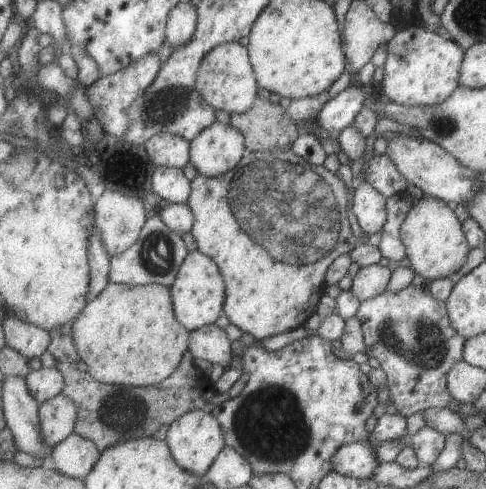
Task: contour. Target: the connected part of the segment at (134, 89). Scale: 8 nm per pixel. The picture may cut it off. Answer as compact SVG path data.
M157 52L150 53L148 56L138 59L138 62L130 63L128 68L99 78L88 87L88 97L94 104L94 113L101 123L103 131L109 134L109 137L120 139L127 133L130 126L129 106L138 98L139 94L142 94L143 90L146 90L155 81L162 67L161 57Z

